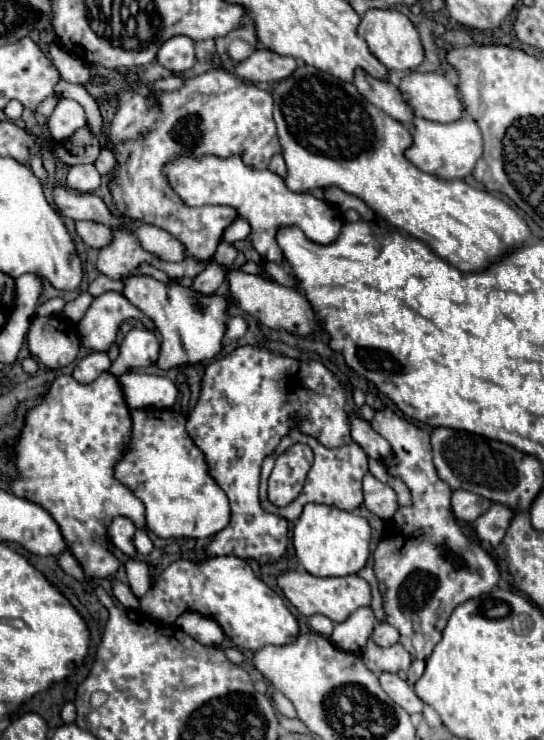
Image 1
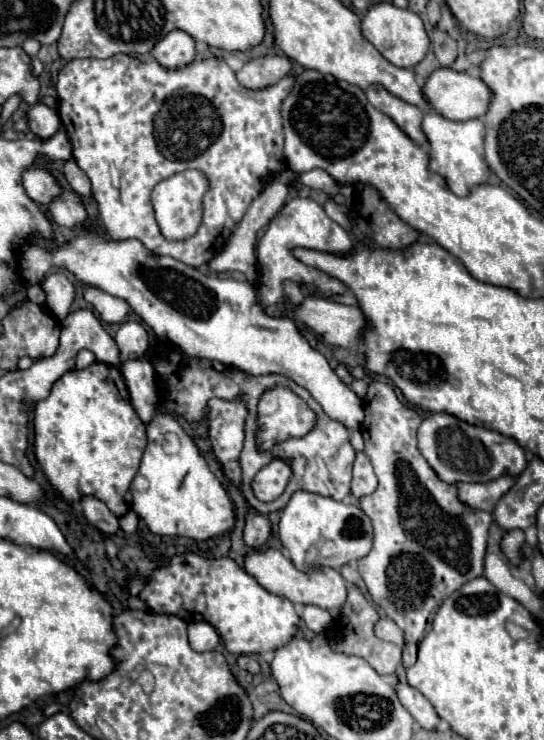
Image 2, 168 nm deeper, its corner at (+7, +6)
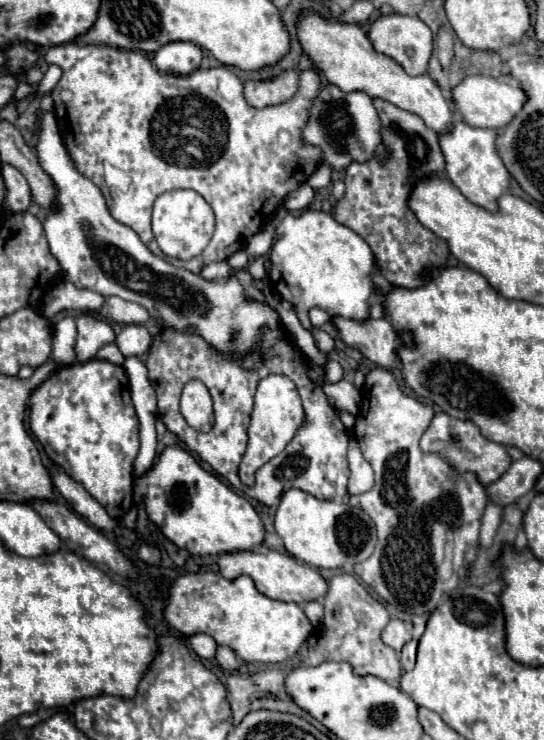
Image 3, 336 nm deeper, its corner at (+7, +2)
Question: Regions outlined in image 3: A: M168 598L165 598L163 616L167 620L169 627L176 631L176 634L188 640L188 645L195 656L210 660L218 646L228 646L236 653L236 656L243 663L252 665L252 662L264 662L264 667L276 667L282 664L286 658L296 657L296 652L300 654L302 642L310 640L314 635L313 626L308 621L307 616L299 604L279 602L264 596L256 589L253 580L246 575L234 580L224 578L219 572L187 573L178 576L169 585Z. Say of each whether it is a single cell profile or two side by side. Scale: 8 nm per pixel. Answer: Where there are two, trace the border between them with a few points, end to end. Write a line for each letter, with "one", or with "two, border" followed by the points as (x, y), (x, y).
A: two, border (187, 639), (196, 632), (203, 632), (207, 633), (219, 645)

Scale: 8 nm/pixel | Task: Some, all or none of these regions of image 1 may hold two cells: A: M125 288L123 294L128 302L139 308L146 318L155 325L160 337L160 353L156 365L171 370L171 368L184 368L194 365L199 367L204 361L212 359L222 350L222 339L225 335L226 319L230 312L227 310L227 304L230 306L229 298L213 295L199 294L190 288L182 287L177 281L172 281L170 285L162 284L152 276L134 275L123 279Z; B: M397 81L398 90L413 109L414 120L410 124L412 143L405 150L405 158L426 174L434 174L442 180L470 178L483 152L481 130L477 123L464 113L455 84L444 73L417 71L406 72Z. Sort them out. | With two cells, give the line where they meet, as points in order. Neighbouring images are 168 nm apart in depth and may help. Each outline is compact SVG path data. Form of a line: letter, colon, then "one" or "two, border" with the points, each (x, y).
A: one
B: two, border (464, 115), (447, 122), (414, 117)

